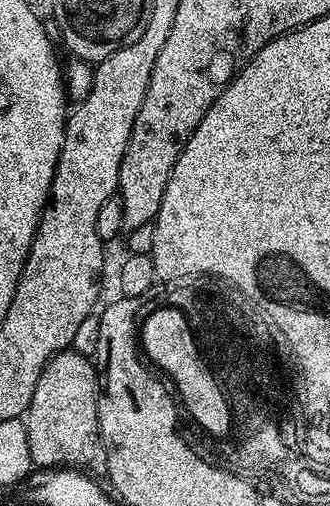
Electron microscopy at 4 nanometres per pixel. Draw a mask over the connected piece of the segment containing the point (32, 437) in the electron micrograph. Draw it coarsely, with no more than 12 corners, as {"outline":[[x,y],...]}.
{"outline":[[60,351],[24,419],[37,468],[107,468],[98,372]]}

